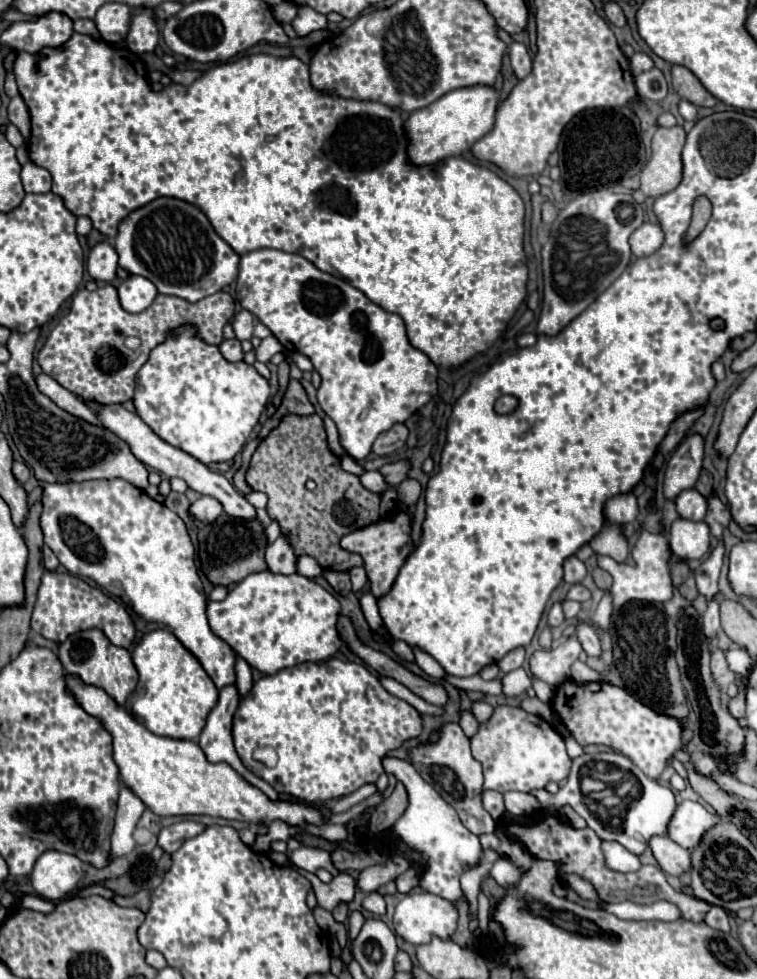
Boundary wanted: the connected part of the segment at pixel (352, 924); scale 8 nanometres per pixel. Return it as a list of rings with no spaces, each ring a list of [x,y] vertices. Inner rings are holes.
[[[351,912],[349,914],[349,940],[352,942],[353,938],[359,934],[361,926],[363,926],[363,914],[361,912]]]

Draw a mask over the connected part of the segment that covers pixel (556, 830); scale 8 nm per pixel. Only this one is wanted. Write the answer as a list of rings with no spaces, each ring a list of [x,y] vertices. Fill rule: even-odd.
[[[541,814],[539,818],[535,818],[533,824],[507,824],[507,832],[511,836],[515,836],[521,844],[525,844],[533,856],[537,856],[541,860],[561,862],[559,874],[563,874],[563,872],[571,874],[573,872],[573,874],[579,874],[585,880],[589,880],[597,888],[601,900],[605,900],[605,902],[629,900],[629,902],[637,902],[637,904],[653,904],[657,900],[669,900],[669,902],[677,904],[683,918],[691,920],[691,922],[701,922],[709,910],[707,902],[701,902],[699,898],[687,896],[683,892],[675,892],[667,884],[665,874],[657,866],[641,866],[641,870],[629,872],[629,874],[609,870],[605,866],[605,860],[601,854],[601,840],[589,828],[577,830],[577,828],[565,824],[563,820],[559,820],[557,816]]]

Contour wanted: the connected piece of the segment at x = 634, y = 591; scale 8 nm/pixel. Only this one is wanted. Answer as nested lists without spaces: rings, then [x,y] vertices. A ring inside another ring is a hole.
[[[643,532],[637,540],[637,558],[635,564],[617,564],[609,556],[599,556],[599,566],[607,570],[613,576],[613,584],[609,588],[611,598],[613,598],[613,610],[621,610],[627,602],[667,602],[673,598],[673,582],[669,574],[669,558],[671,558],[671,548],[669,548],[669,538],[663,534],[651,534]]]

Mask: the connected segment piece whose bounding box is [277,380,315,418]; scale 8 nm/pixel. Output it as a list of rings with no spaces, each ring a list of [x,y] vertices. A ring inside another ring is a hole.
[[[291,380],[291,382],[289,382],[289,388],[287,388],[287,392],[285,392],[285,398],[283,398],[283,402],[281,402],[279,410],[277,410],[277,418],[285,416],[285,414],[309,416],[309,414],[313,414],[313,412],[315,412],[315,408],[313,408],[313,404],[309,402],[309,398],[307,398],[307,394],[305,394],[301,382],[299,382],[299,380]]]

